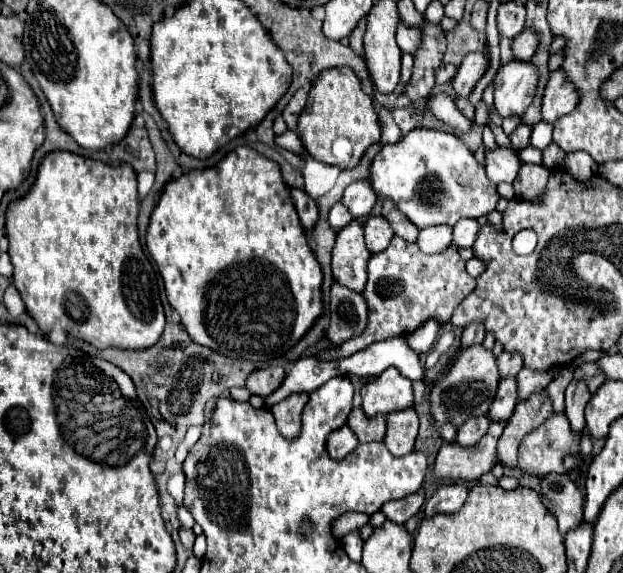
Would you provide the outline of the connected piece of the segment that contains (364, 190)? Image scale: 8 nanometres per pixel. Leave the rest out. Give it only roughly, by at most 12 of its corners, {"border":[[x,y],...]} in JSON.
{"border":[[367,181],[345,189],[343,203],[357,219],[369,215],[377,197]]}

